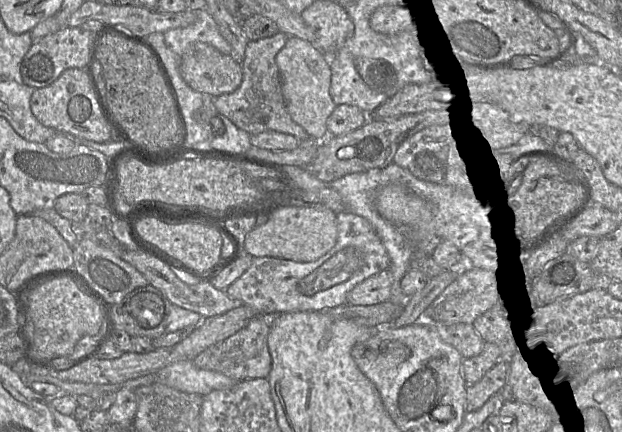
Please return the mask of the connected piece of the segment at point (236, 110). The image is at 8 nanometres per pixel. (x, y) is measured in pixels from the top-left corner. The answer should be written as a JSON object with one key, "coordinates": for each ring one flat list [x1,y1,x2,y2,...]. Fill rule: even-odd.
{"coordinates":[[281,31,276,35,260,40,249,41,242,61,243,80,231,93,214,98,214,106,219,114,229,118,237,127,251,135,265,131,290,134,303,141,310,138,303,127,290,116,282,94,280,72,276,55,285,46,289,36]]}

